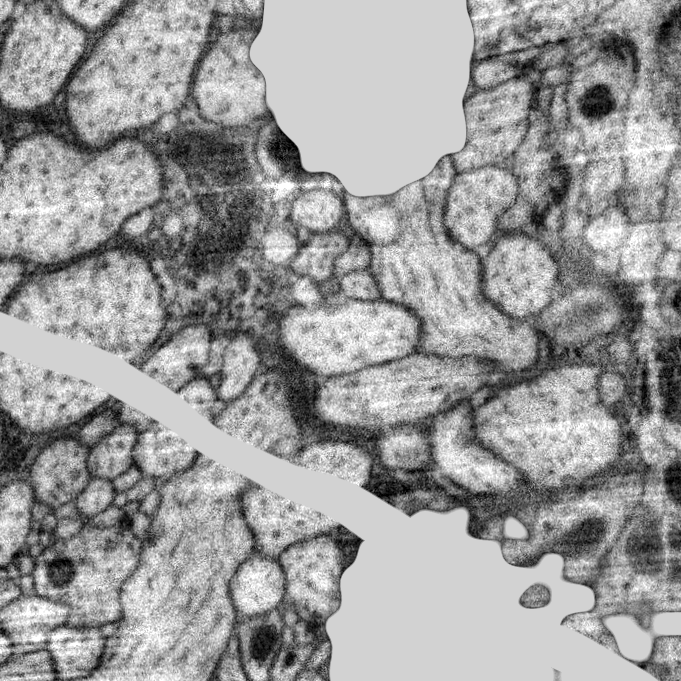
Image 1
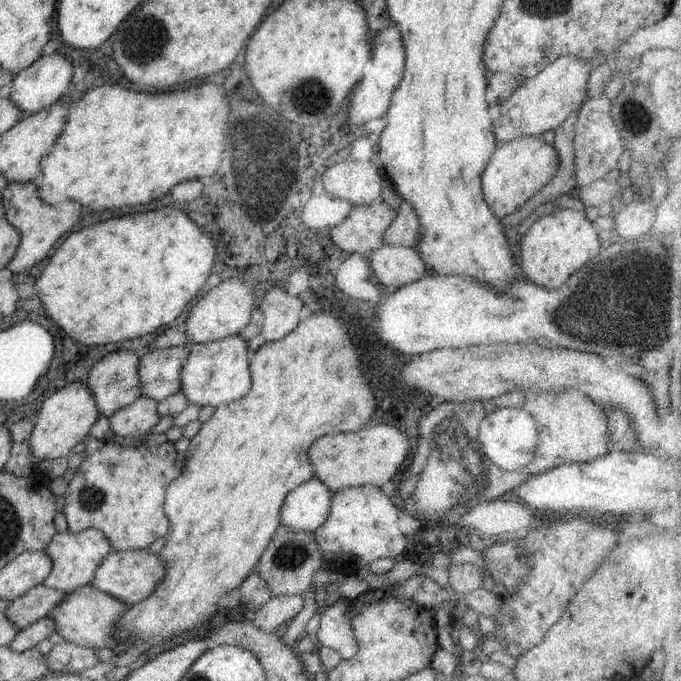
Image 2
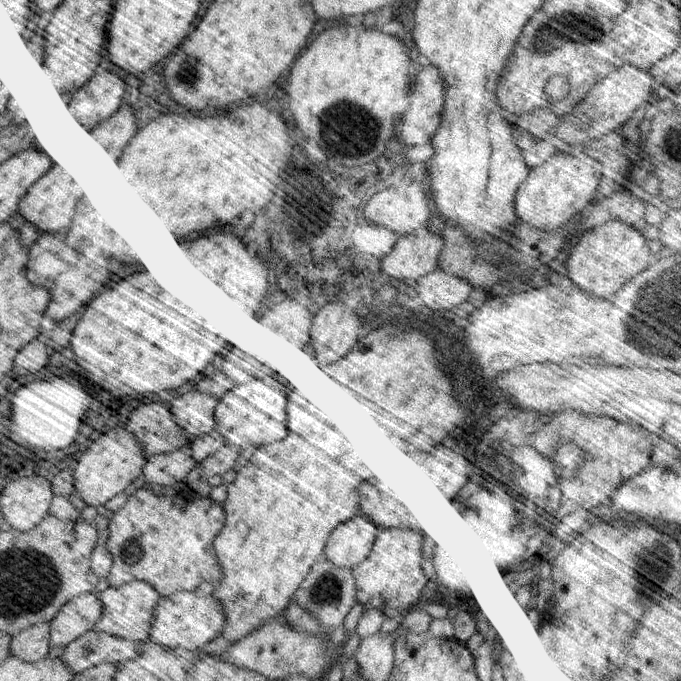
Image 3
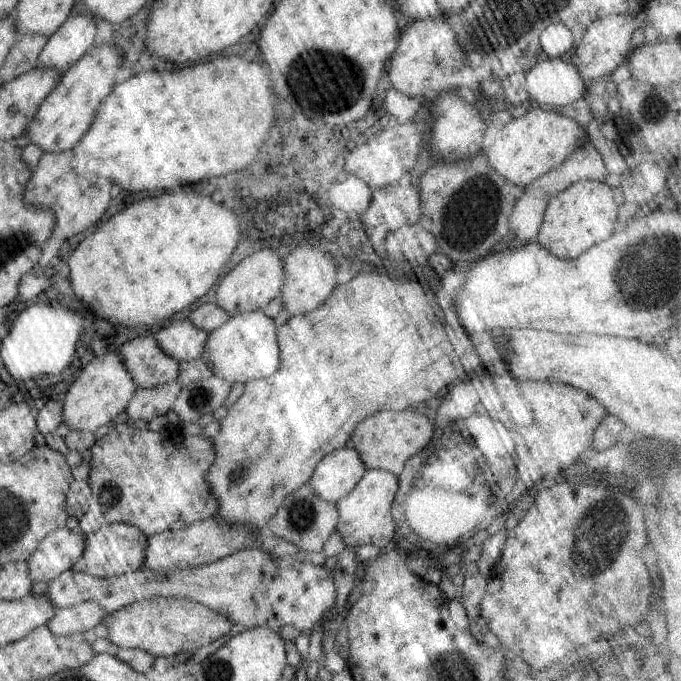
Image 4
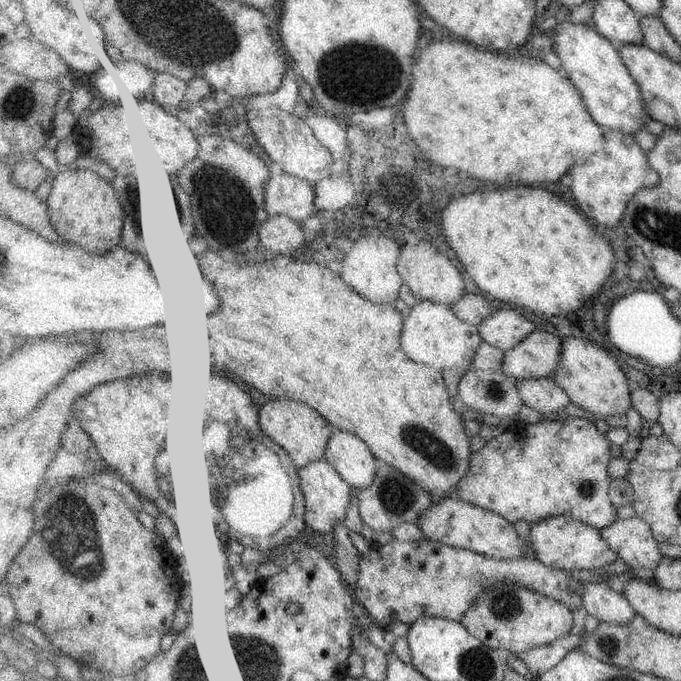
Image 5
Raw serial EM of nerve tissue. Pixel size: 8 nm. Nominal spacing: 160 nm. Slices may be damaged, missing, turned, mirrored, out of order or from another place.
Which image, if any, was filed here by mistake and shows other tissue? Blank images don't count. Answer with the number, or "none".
none

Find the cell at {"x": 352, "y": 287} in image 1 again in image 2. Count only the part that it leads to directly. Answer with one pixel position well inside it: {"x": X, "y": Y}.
{"x": 392, "y": 267}

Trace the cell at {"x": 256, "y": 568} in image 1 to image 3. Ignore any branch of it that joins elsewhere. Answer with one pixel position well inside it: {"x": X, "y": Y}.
{"x": 350, "y": 542}

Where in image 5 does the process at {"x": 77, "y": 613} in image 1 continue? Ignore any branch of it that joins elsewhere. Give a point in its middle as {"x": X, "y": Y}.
{"x": 555, "y": 468}

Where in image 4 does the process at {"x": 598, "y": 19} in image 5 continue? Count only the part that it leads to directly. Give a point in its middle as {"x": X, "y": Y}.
{"x": 64, "y": 46}

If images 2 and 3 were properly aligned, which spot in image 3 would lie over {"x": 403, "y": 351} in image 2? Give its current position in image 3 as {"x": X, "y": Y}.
{"x": 451, "y": 377}

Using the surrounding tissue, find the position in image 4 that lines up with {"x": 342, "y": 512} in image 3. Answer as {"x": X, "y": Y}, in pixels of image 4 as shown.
{"x": 322, "y": 455}

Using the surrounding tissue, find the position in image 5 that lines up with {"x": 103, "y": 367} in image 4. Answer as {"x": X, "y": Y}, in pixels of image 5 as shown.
{"x": 597, "y": 363}

